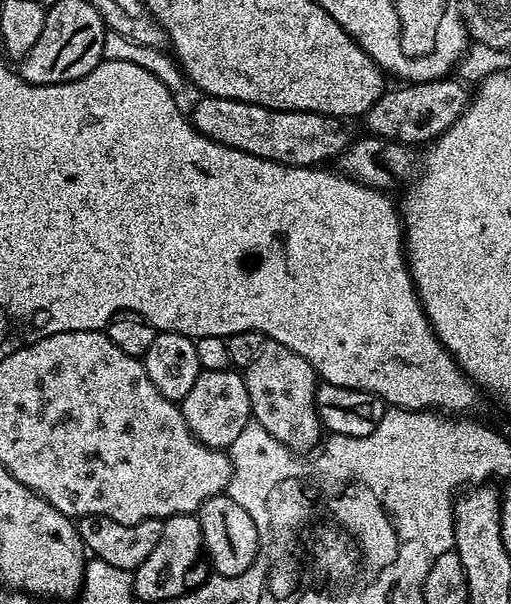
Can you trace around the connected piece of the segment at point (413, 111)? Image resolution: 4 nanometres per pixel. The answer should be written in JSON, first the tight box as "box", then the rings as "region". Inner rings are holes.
{"box":[364,77,467,147],"region":[[[453,77],[437,78],[431,82],[398,84],[395,90],[387,89],[364,115],[371,135],[400,142],[403,146],[417,147],[417,142],[429,144],[444,133],[467,108],[467,87]]]}

